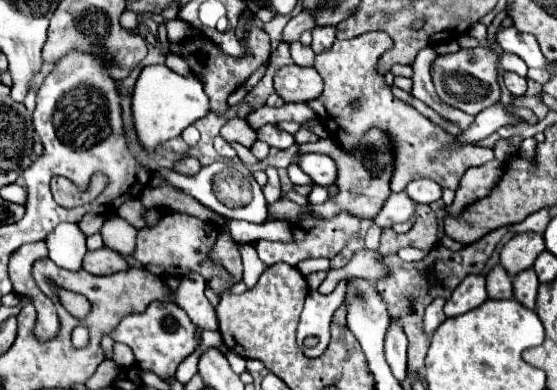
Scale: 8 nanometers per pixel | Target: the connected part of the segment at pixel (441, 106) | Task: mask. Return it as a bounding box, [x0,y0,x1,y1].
[412,47,474,129]

